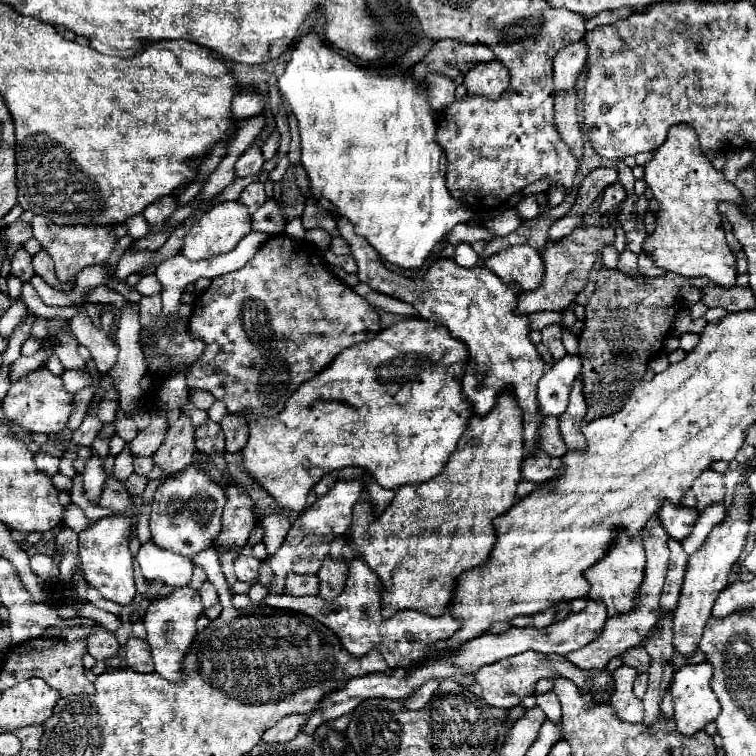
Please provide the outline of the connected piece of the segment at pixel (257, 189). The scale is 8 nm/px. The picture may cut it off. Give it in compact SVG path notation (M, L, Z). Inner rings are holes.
M260 181L250 183L250 185L242 191L242 195L240 195L238 201L248 207L248 215L254 215L254 211L256 211L260 205L264 205L264 201L266 201L264 185L262 185Z

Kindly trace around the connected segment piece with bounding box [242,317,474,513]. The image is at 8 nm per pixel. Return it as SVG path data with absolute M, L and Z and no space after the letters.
M414 317L382 329L372 341L342 351L322 373L300 385L282 413L270 421L258 419L250 425L250 439L242 451L244 467L284 509L296 513L307 507L310 489L326 473L346 465L372 471L372 477L384 489L424 483L444 469L468 421L474 417L472 403L462 393L462 375L468 361L466 345L456 341L446 327L430 321Z

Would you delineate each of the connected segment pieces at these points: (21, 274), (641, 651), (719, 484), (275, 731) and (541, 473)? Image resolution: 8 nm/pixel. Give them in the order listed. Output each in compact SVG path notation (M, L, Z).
M18 247L16 253L12 255L12 275L18 277L22 283L30 281L34 277L34 269L32 269L32 257Z
M634 647L634 649L628 649L624 651L624 663L638 669L638 673L644 673L650 669L650 655L646 653L644 647Z
M707 469L702 475L694 481L692 493L698 499L698 513L702 513L706 507L710 507L716 501L722 501L725 498L726 488L724 475Z
M292 713L290 717L282 717L282 721L278 721L274 727L270 727L264 733L262 741L264 743L286 743L286 741L292 741L300 733L304 723L306 723L306 717L302 717L300 713L298 715Z
M540 453L538 457L528 457L522 463L522 479L532 483L544 483L562 473L562 459Z

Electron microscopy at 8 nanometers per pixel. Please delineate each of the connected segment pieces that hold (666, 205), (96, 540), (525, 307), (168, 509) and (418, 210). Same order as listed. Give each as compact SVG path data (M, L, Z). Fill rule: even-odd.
M688 125L670 127L664 145L660 149L656 149L654 159L650 163L646 163L644 181L652 189L654 197L660 201L660 213L658 213L656 229L644 241L644 251L654 261L654 265L662 267L670 273L684 275L684 277L708 277L708 281L712 285L718 285L724 289L734 287L734 283L736 283L736 259L726 245L718 205L722 201L742 205L744 203L742 193L730 181L726 181L724 173L718 173L712 167L712 163L704 157L704 153L700 151L698 137L696 137L694 129L690 129Z
M141 496L133 498L135 513L116 513L116 517L104 517L92 523L86 531L80 533L80 561L84 559L84 579L102 593L102 597L128 605L136 595L133 556L128 541L134 526L138 523L140 509L145 505Z
M612 225L580 227L572 235L564 237L556 243L548 243L542 249L542 259L544 259L544 267L546 267L544 283L536 291L522 291L518 295L520 313L530 315L536 311L564 311L568 305L572 305L576 295L588 287L588 277L590 277L590 271L592 271L598 255L602 253L602 249L606 245L612 245L612 243L614 243L614 227Z
M186 467L184 471L176 473L172 479L166 479L164 483L160 483L160 487L156 489L156 497L152 503L152 517L149 520L150 529L152 529L152 541L168 551L180 553L184 557L192 557L204 549L210 549L212 539L218 535L220 531L220 519L222 519L222 507L226 503L226 495L224 489L212 481L204 471L198 469L198 473L194 471L194 467Z
M310 33L304 35L300 39L300 43L296 45L296 49L292 51L292 59L286 65L284 75L278 79L278 87L282 91L282 95L286 97L286 101L292 107L292 113L298 119L298 129L300 129L300 165L306 169L308 181L310 181L310 189L308 193L318 201L318 205L328 211L328 213L336 213L340 217L348 217L348 221L354 225L356 235L364 237L386 261L394 263L396 267L402 269L420 269L426 261L426 257L430 255L430 251L434 249L434 245L458 223L466 223L472 219L472 211L462 205L460 201L456 201L448 189L446 189L446 181L444 181L444 173L446 173L446 157L440 149L440 145L434 141L436 135L436 119L434 119L434 111L428 107L428 95L426 95L426 83L416 83L412 75L404 75L404 73L392 73L392 75L378 75L376 69L364 69L354 65L352 61L344 59L340 53L336 53L334 49L330 49L328 45L324 45L318 35Z

